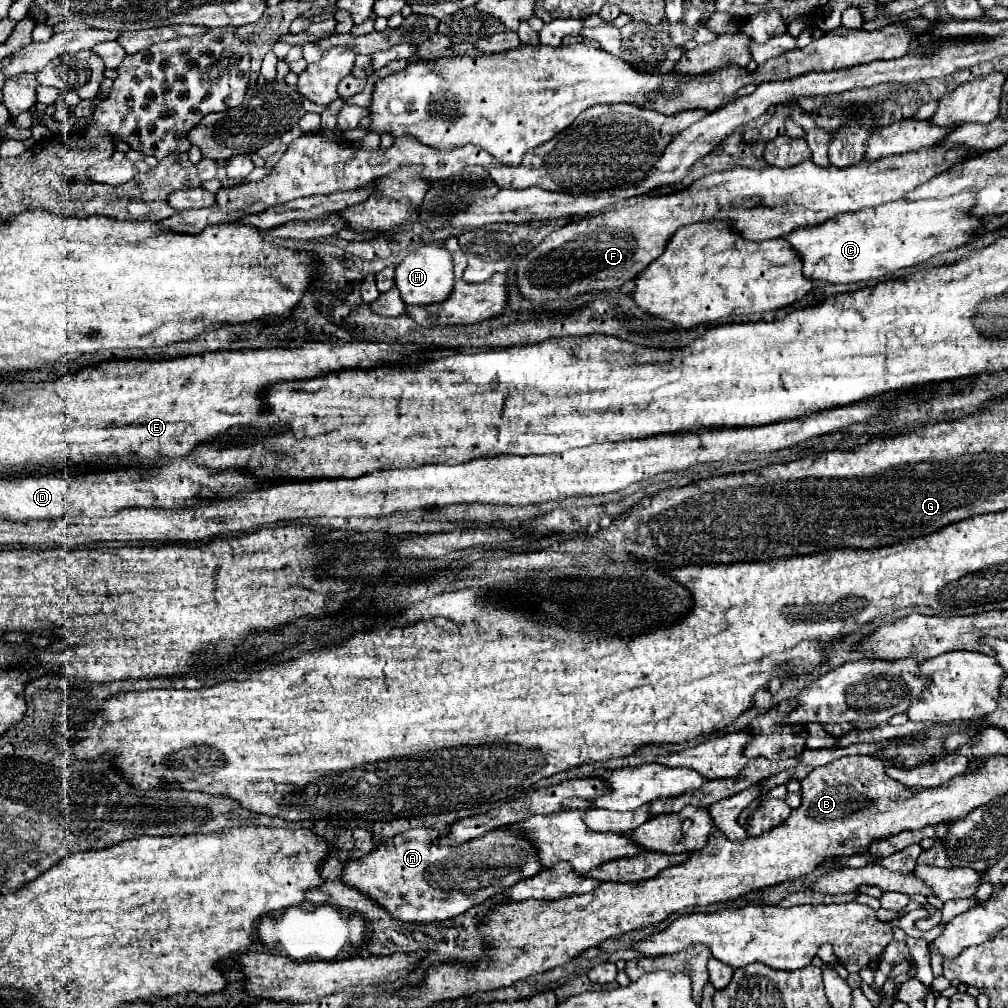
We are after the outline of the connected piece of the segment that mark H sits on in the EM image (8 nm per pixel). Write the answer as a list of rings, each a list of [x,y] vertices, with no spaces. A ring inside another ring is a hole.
[[[421,245],[411,251],[395,269],[395,287],[401,293],[405,305],[431,305],[445,301],[453,283],[453,257],[447,249],[437,245]]]

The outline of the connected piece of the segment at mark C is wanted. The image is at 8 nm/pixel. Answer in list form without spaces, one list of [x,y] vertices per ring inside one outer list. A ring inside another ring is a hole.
[[[973,189],[947,199],[883,203],[855,213],[837,215],[823,225],[795,229],[783,239],[799,253],[805,279],[827,283],[883,279],[899,269],[919,265],[937,253],[945,253],[971,241],[981,227],[981,219],[969,213],[973,203]]]

